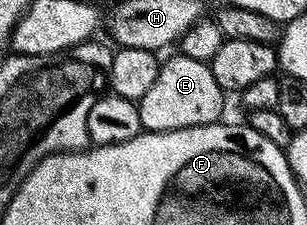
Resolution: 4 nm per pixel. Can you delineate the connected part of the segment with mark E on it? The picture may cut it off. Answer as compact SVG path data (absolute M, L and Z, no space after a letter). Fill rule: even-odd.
M177 53L174 59L165 59L159 69L159 77L155 77L155 85L150 91L143 93L137 103L139 121L146 132L178 131L188 127L205 127L208 123L218 122L222 118L221 110L225 107L226 92L221 90L219 81L215 81L210 64L203 61L191 61L191 57Z

